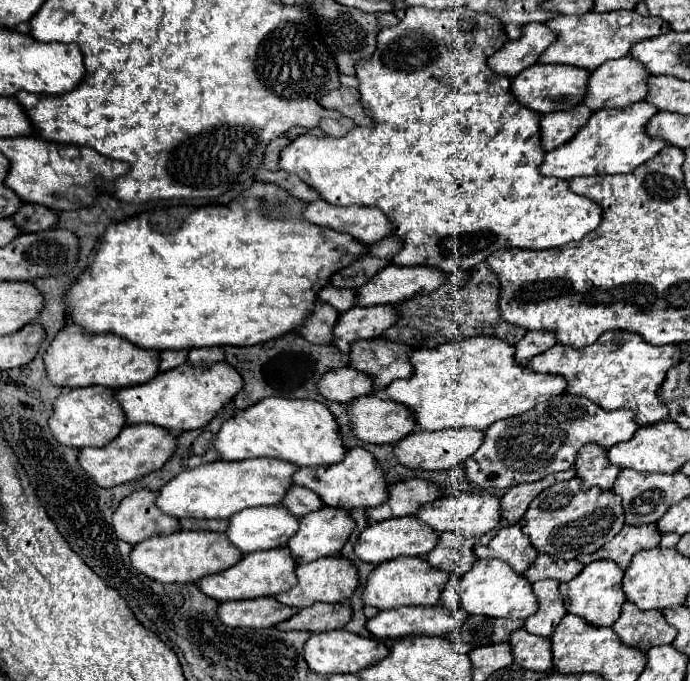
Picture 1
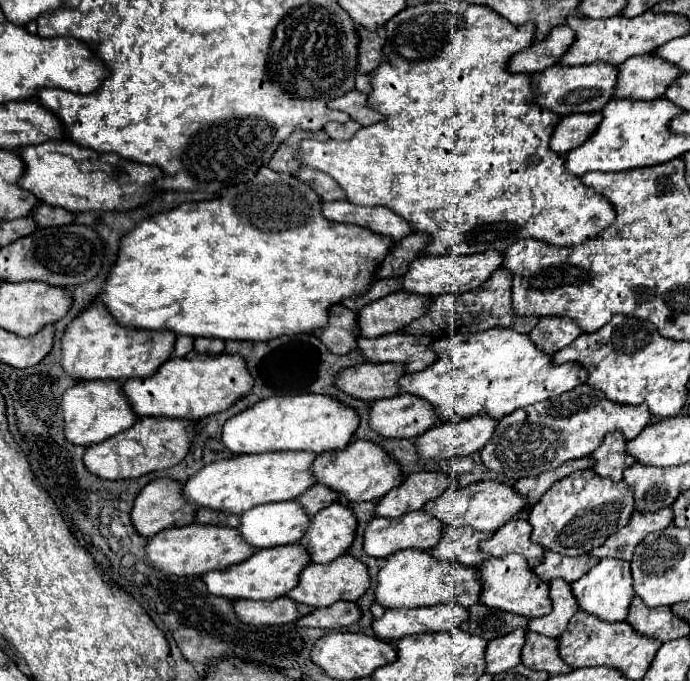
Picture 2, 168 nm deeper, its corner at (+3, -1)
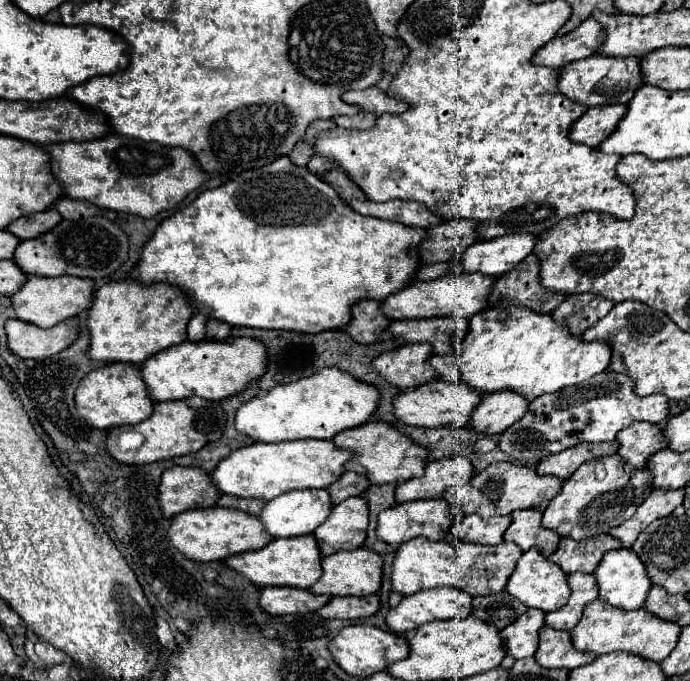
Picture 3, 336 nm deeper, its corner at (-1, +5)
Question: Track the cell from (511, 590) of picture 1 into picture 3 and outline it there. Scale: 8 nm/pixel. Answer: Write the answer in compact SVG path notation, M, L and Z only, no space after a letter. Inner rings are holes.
M530 548L528 552L524 552L514 568L514 574L508 578L506 584L506 592L512 594L514 598L518 598L522 604L526 604L528 608L538 608L544 612L552 612L558 610L566 604L568 596L570 596L570 588L566 584L566 574L552 562L548 562L548 558L544 558L538 550Z

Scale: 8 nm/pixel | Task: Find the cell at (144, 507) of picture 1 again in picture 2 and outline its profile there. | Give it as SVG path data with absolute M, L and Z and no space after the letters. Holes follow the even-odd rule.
M160 478L150 482L148 486L142 488L142 492L138 494L134 508L132 508L132 522L138 530L138 534L152 538L154 534L158 534L164 528L170 526L186 526L194 522L198 508L190 508L190 504L186 504L186 500L182 500L182 484L172 480L172 478Z

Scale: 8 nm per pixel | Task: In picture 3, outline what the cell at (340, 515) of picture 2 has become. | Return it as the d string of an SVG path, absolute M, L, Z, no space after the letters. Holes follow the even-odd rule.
M362 496L348 498L332 508L326 522L314 530L322 556L360 548L368 528L368 506Z

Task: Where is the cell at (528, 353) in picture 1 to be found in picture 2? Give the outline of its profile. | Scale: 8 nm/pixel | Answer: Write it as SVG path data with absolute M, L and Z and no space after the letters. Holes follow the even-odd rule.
M546 316L538 322L538 326L530 332L532 342L544 350L546 354L554 354L560 348L568 346L572 340L576 340L584 330L578 328L578 324L570 322L566 316Z

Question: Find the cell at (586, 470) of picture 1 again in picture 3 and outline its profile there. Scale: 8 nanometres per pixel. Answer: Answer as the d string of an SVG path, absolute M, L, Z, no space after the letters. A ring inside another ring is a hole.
M632 422L618 432L616 440L620 444L618 456L624 460L624 470L644 468L652 454L668 446L662 430L650 422Z

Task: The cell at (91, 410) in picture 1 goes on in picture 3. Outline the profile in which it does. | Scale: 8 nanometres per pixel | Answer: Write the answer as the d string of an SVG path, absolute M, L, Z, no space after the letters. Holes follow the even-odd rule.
M116 362L96 368L86 378L80 380L74 400L78 414L84 418L88 426L98 430L108 430L124 424L134 426L152 414L154 402L146 398L146 386L142 386L140 382L142 376L138 374L138 370L140 370L138 366L126 366L126 362Z

